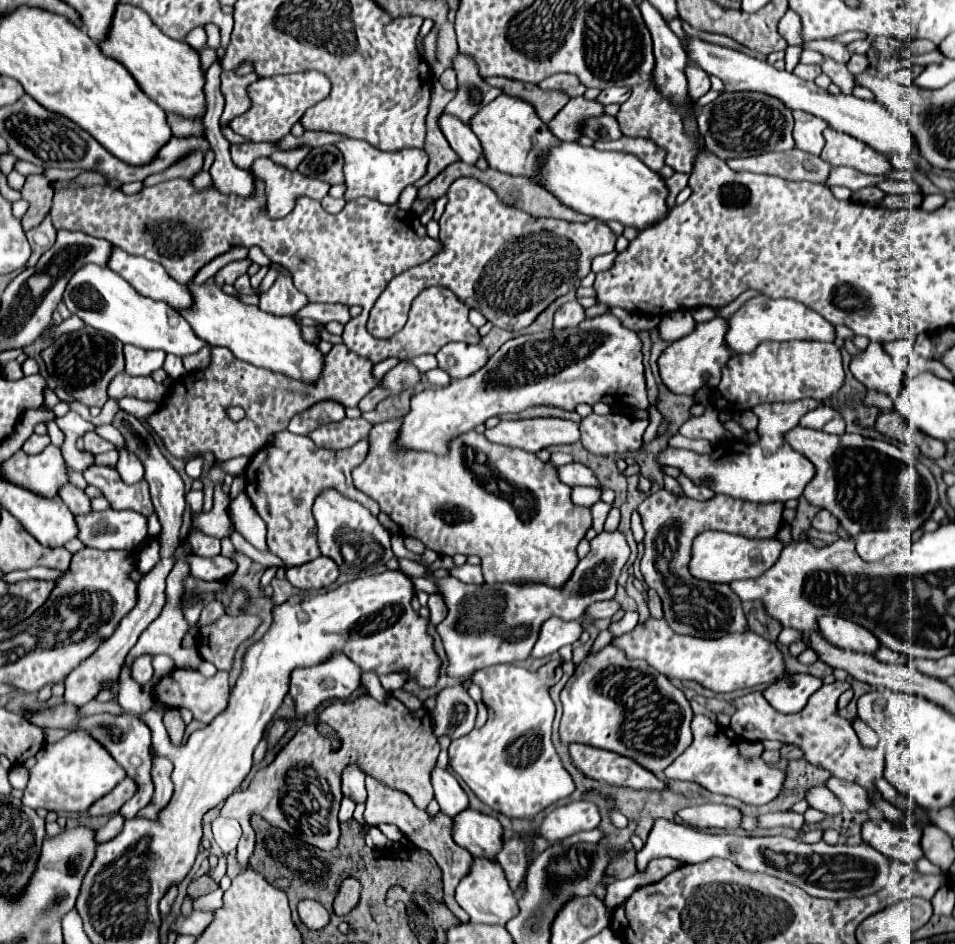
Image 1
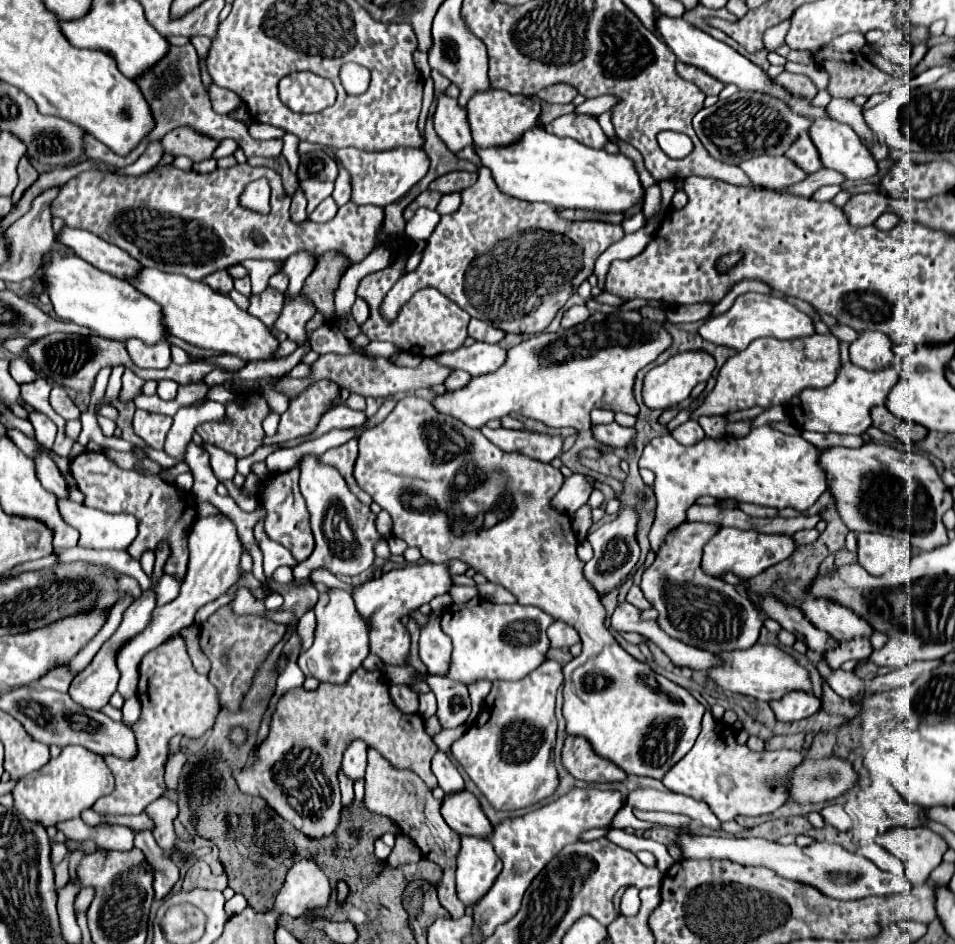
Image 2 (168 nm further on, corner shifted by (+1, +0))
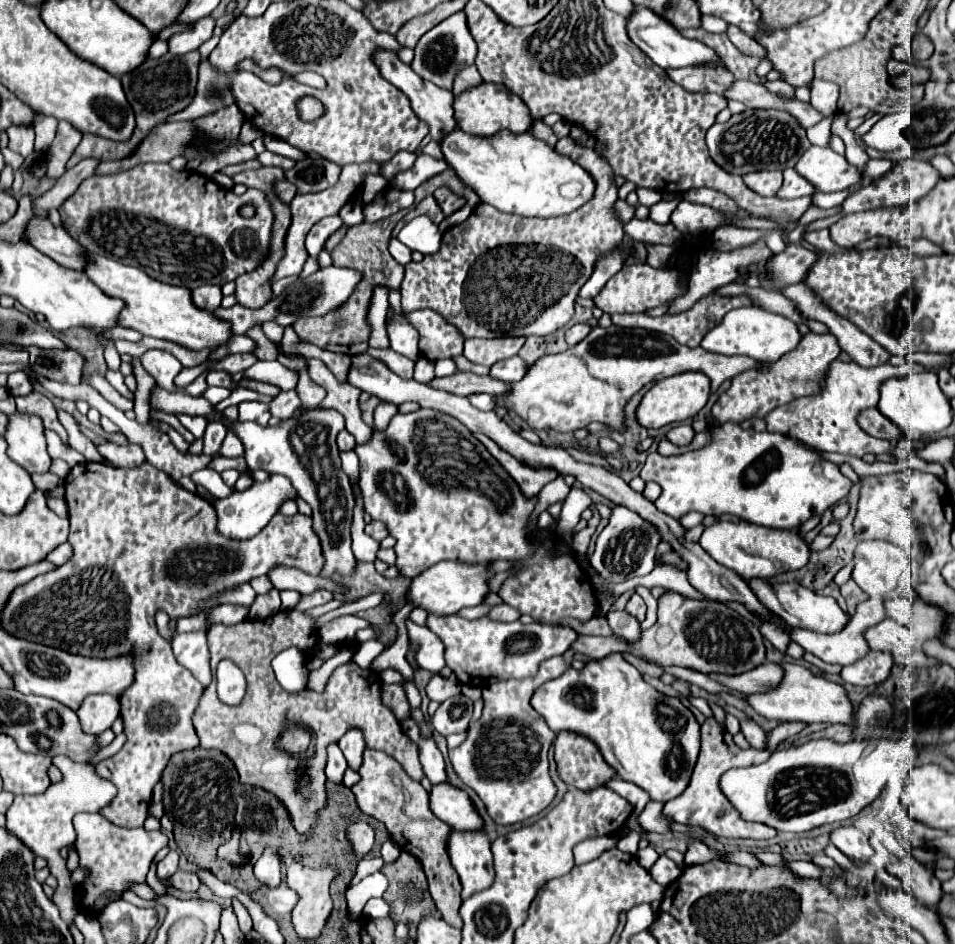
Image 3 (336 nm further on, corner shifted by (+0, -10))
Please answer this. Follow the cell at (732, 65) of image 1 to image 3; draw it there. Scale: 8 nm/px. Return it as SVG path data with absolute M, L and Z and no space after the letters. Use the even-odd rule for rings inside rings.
M635 7L633 15L629 15L629 19L627 19L627 35L645 55L651 57L653 63L657 63L663 69L687 67L687 65L703 65L703 63L723 65L719 55L713 49L709 49L707 45L703 45L703 43L699 43L695 39L685 39L671 23L667 23L659 15L653 15L653 11L649 11L645 7Z

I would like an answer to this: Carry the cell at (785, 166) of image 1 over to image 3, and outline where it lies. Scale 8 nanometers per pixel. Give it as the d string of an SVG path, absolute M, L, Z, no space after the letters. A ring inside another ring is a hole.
M757 171L757 173L747 173L743 177L745 185L751 187L751 191L763 195L763 197L773 197L781 183L783 183L783 173L781 171Z

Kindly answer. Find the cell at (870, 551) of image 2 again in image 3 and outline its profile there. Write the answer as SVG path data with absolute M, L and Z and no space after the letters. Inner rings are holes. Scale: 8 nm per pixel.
M861 541L853 559L853 581L873 599L885 599L897 587L897 581L909 559L901 547L887 541Z

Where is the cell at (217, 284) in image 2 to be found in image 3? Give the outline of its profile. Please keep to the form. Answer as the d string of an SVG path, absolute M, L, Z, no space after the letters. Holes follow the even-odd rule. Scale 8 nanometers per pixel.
M201 285L197 289L191 289L191 295L193 295L193 303L197 303L197 307L205 311L215 311L223 299L221 287L213 287L213 285Z

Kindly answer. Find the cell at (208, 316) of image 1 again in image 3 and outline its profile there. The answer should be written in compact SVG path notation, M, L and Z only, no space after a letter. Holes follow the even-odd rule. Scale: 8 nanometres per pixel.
M85 251L85 273L87 277L101 289L105 295L113 295L125 303L125 311L121 311L121 327L129 327L139 331L141 335L157 337L157 339L167 339L175 341L187 349L215 349L231 337L231 325L225 321L215 319L209 311L197 309L191 301L189 289L185 287L173 287L161 281L151 279L143 271L117 263L113 259L101 257L101 255L91 255Z

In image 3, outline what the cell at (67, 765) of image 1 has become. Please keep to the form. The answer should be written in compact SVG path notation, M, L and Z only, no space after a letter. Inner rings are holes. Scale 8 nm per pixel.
M65 755L53 757L53 765L63 773L63 781L51 785L43 795L17 795L7 811L7 831L21 839L21 843L25 843L25 847L29 847L35 855L47 859L50 873L58 881L52 900L58 907L61 918L71 927L79 910L73 902L74 885L67 875L65 859L59 855L59 851L63 847L71 847L77 839L73 829L73 815L81 811L99 811L115 797L117 789L113 787L113 783L97 777L93 767L75 763Z

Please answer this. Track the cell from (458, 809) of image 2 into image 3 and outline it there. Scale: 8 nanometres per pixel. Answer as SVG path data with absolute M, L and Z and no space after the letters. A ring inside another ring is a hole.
M439 783L429 793L431 811L455 831L479 831L483 821L475 811L469 795L451 783Z

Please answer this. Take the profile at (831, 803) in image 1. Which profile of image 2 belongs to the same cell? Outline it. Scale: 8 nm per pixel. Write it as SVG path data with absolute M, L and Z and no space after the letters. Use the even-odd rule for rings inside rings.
M840 803L826 805L826 807L820 811L820 815L824 817L826 823L834 825L834 827L840 829L840 831L848 831L848 829L852 827L852 819L846 815L846 811L844 811L844 807L842 807Z

